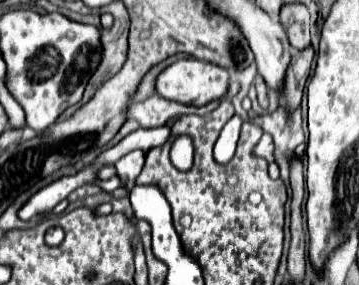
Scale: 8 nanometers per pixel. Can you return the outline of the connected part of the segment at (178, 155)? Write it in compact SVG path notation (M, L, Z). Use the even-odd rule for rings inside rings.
M181 134L181 136L177 136L173 140L171 150L173 150L173 164L175 164L175 168L189 170L191 164L193 164L193 140L189 136Z

